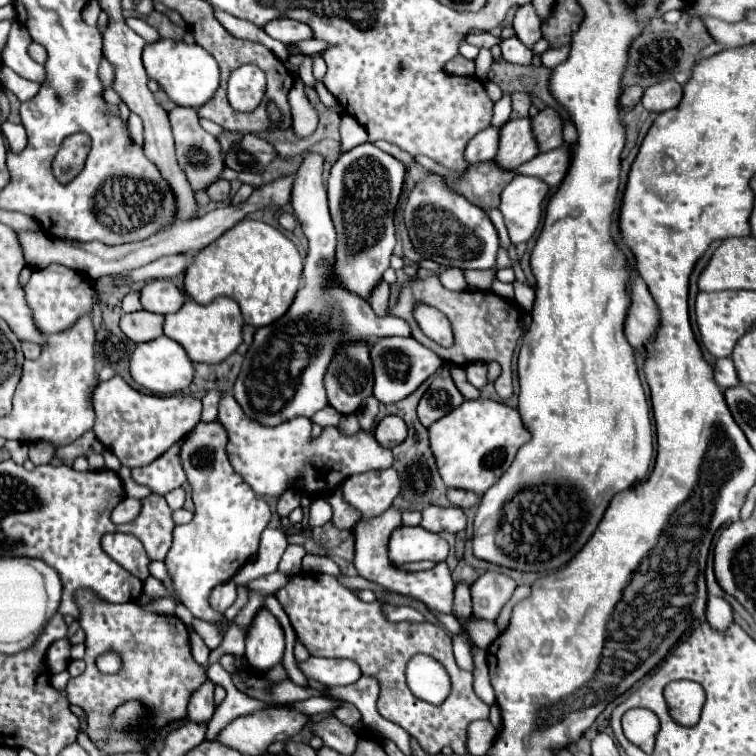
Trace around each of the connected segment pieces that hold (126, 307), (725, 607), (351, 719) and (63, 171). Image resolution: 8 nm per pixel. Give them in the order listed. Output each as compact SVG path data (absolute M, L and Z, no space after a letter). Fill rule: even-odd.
M128 293L124 299L122 299L122 311L124 313L132 313L132 311L140 311L140 301L138 301L138 293Z
M708 597L706 619L714 631L726 631L734 623L732 607L720 597Z
M338 700L341 707L334 710L333 714L345 725L353 726L357 720L361 719L361 714L357 708L348 702Z
M74 133L64 139L52 165L54 175L58 177L60 183L72 181L82 171L84 161L88 157L88 149L90 149L90 139L84 133Z

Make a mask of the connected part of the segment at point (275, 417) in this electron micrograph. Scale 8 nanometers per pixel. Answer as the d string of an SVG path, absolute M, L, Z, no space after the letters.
M306 155L298 169L292 189L292 207L308 239L302 287L282 319L254 333L254 341L244 355L240 377L234 383L234 397L244 413L268 427L296 417L312 417L328 405L324 373L332 357L336 357L336 349L348 345L348 341L368 341L372 345L378 337L410 335L406 321L398 317L376 317L368 301L356 297L356 293L348 293L334 277L336 231L328 213L320 155Z

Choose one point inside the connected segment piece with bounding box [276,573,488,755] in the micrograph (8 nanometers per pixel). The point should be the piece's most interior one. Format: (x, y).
(329, 619)

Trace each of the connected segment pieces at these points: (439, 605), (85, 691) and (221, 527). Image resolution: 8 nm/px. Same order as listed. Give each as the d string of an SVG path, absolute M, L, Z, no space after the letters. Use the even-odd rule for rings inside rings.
M392 507L388 511L384 511L380 517L374 517L372 521L362 521L360 525L354 527L354 535L356 535L354 567L356 567L358 575L372 583L382 585L388 591L414 597L414 599L422 601L424 605L428 605L428 609L432 609L436 613L456 615L454 613L454 581L450 577L446 563L438 563L434 569L428 569L428 571L402 571L390 561L388 539L396 527L400 527L400 511L396 511Z
M90 591L76 593L76 601L80 605L80 625L86 633L86 671L68 681L68 701L78 705L88 715L88 735L96 745L110 753L122 751L140 751L144 745L152 741L152 733L148 729L134 733L118 733L108 731L110 713L118 705L130 699L138 699L156 713L156 725L162 727L168 721L184 719L190 693L204 683L206 673L192 659L188 647L188 631L186 625L178 617L166 617L142 611L136 603L104 603L96 599ZM104 651L122 653L122 671L114 675L104 675L96 669L94 661Z
M198 421L198 425L186 435L182 447L180 447L180 463L184 467L184 473L188 477L188 483L192 487L192 501L194 501L194 517L186 525L176 525L172 531L172 549L168 551L168 557L164 559L166 569L170 573L174 591L178 593L180 601L190 609L190 613L204 621L218 621L224 615L212 611L208 605L208 593L212 587L226 583L230 577L236 575L236 571L250 559L252 553L258 549L260 533L270 521L270 509L264 499L256 499L256 493L232 473L232 465L228 465L228 453L224 453L224 445L228 445L228 433L224 433L224 427L220 421Z

